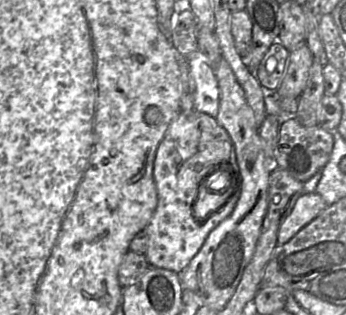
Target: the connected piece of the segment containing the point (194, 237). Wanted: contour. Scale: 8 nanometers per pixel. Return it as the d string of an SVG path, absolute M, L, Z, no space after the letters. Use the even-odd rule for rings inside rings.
M192 110L190 112L180 112L175 120L170 124L164 138L158 145L154 160L154 180L156 189L156 208L147 224L145 230L148 235L148 249L146 258L151 267L168 269L178 274L182 274L191 260L201 249L209 233L233 211L234 206L229 211L216 211L205 219L194 217L193 205L198 199L199 206L202 204L206 194L216 195L216 201L229 184L229 178L234 179L239 186L239 167L236 160L235 147L228 132L217 122L215 117L208 114ZM219 173L226 178L225 186L219 191L212 191L206 183L208 174Z

